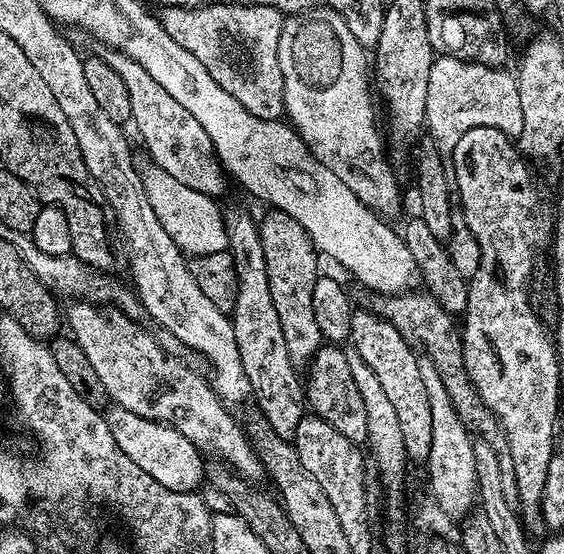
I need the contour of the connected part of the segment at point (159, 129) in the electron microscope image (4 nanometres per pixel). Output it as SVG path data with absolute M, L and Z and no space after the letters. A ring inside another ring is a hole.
M108 49L103 58L110 63L110 67L114 67L114 71L118 71L122 83L126 83L126 91L130 94L131 124L136 124L153 163L157 165L155 168L178 179L178 183L196 193L219 198L226 182L226 170L216 157L210 135L206 135L202 123L198 123L198 119L194 119L194 115L190 115L182 103L177 103L166 92L166 87L162 87L162 83L157 83L142 66L134 63L134 59L122 55L117 49Z

